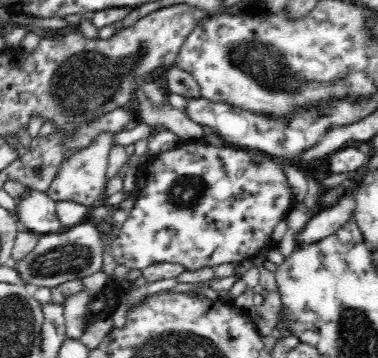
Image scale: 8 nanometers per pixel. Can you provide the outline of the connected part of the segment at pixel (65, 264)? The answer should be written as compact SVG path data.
M88 220L62 232L40 235L36 247L24 259L16 263L20 278L31 288L54 287L67 281L82 280L102 270L103 237Z

